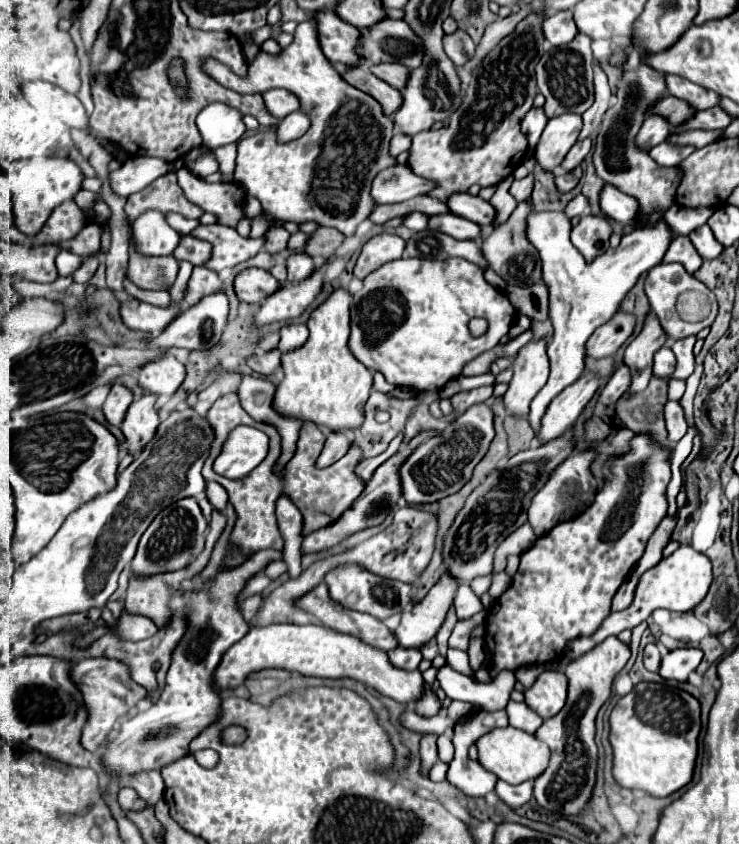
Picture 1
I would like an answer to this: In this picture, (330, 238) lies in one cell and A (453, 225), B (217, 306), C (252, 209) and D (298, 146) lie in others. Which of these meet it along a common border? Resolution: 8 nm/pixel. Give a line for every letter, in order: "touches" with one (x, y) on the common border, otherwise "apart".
A: apart
B: apart
C: apart
D: touches (334, 228)

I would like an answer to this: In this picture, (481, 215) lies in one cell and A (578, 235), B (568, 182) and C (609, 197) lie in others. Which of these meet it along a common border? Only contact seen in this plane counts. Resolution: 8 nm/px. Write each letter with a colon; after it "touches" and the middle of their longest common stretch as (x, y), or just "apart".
A: apart
B: apart
C: apart

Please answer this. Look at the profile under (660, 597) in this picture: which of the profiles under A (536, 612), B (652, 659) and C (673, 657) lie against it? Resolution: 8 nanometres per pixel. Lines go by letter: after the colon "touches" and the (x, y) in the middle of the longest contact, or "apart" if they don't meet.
A: touches (584, 636)
B: apart
C: apart

